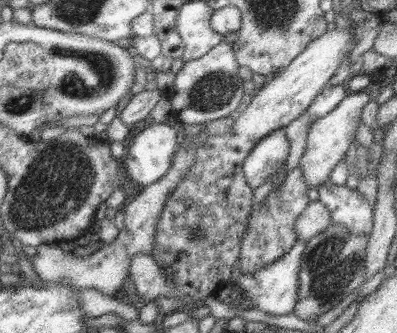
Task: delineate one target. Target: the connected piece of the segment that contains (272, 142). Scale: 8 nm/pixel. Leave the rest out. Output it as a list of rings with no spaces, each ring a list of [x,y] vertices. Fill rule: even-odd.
[[[281,128],[255,142],[242,164],[244,180],[249,188],[261,186],[271,174],[279,170],[288,157],[289,145]]]

